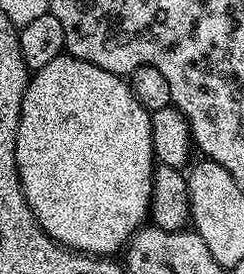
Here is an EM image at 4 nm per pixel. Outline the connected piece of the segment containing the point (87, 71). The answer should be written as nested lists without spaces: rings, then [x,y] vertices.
[[[69,54],[57,56],[48,66],[37,69],[29,77],[26,93],[22,99],[22,113],[16,134],[16,170],[20,178],[20,186],[24,190],[24,198],[32,210],[38,224],[57,243],[75,252],[85,252],[91,256],[103,258],[113,257],[121,253],[130,242],[130,237],[147,223],[150,215],[150,199],[152,198],[152,182],[156,161],[152,146],[152,122],[150,111],[136,98],[129,83],[123,77],[112,74],[108,70],[100,70],[100,66],[92,66],[92,62],[84,62]]]

